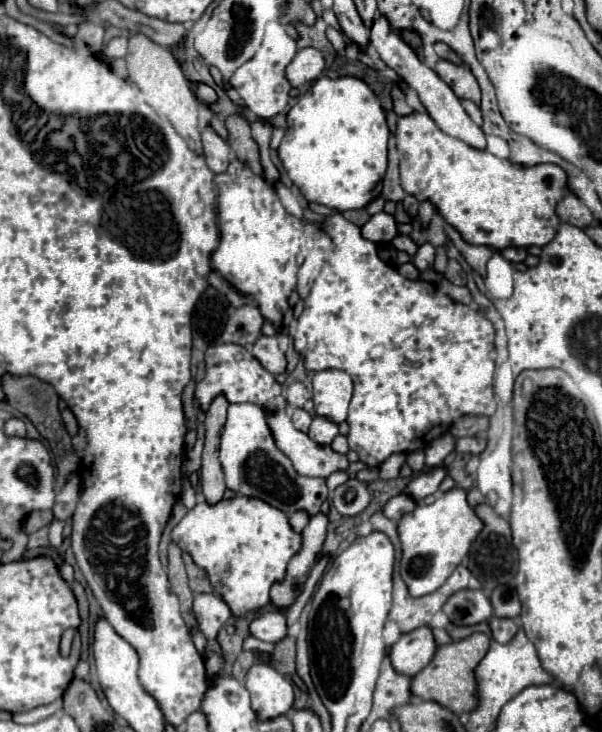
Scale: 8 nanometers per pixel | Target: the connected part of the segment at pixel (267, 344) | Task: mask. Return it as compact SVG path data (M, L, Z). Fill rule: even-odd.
M261 336L253 344L251 352L261 362L261 366L265 370L269 370L271 374L283 374L287 370L287 360L285 360L285 354L279 348L277 336Z

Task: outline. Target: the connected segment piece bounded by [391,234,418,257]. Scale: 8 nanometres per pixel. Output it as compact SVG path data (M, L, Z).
M403 234L397 235L391 241L391 245L393 245L397 251L407 252L411 257L413 257L418 250L418 246L413 240L409 236Z

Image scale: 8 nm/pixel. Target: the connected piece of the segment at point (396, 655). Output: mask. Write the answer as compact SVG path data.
M421 626L419 630L411 630L403 634L391 646L391 662L395 670L407 676L415 676L431 658L435 656L437 644L429 626Z

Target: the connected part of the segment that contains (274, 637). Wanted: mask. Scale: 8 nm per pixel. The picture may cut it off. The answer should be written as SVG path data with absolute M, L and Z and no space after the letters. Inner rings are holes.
M263 612L249 626L251 634L263 642L277 644L287 636L287 620L281 612Z

